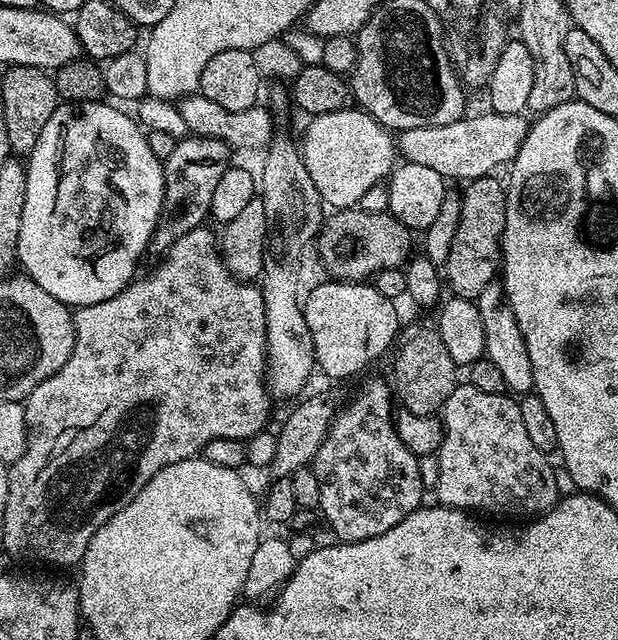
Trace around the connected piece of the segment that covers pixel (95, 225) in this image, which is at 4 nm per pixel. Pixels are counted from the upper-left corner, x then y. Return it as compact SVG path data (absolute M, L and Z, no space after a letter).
M104 101L61 103L56 106L54 115L50 115L46 127L42 127L42 135L38 135L38 143L34 151L26 158L26 168L28 170L26 207L22 207L22 227L18 230L18 251L16 252L19 268L31 277L34 283L38 283L42 291L50 291L54 299L58 299L69 307L102 303L132 284L137 276L136 264L139 263L140 256L144 252L146 254L149 252L156 224L164 211L164 166L151 151L150 143L140 122L134 118L127 118L119 111L114 111L113 107L108 107Z

